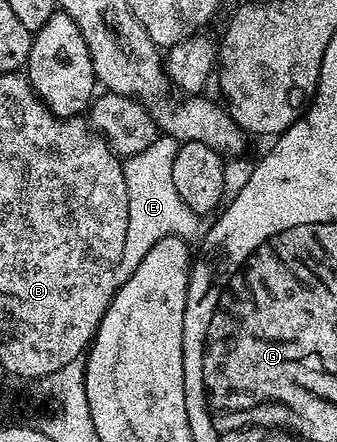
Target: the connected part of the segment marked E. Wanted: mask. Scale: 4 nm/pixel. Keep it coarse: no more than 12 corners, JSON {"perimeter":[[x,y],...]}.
{"perimeter":[[161,134],[122,163],[128,220],[117,286],[160,238],[189,242],[198,213],[172,177],[181,142]]}

